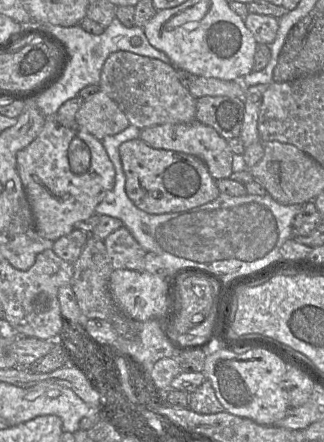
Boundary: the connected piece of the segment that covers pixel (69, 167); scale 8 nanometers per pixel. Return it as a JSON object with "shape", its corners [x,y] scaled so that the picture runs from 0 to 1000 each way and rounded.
{"shape":[[[145,262],[117,308],[49,351],[52,387],[93,462],[114,527],[173,545],[231,507],[293,484],[296,466],[346,432],[355,385],[315,321],[231,271]]]}

